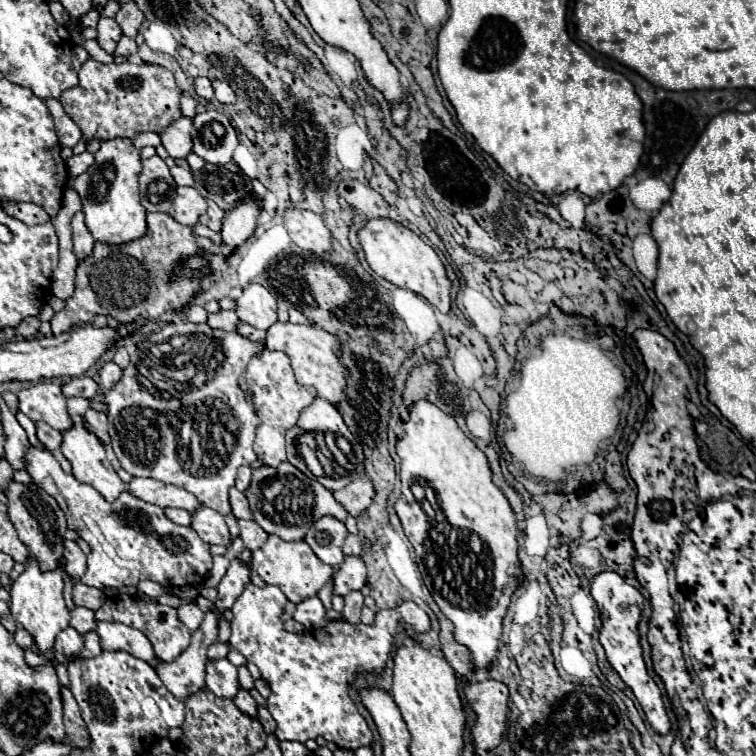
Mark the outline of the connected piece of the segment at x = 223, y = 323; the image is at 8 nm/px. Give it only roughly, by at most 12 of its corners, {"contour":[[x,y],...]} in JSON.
{"contour":[[234,310],[208,316],[208,326],[234,332],[238,316]]}

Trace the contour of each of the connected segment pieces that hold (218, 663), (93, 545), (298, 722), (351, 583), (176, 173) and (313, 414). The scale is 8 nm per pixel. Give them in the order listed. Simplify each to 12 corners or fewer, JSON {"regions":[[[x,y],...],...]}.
{"regions":[[[228,658],[206,662],[206,688],[216,696],[238,692],[236,666]],[[44,446],[24,470],[90,546],[82,584],[202,584],[210,546],[160,506],[104,500]],[[250,582],[230,646],[270,686],[276,738],[356,750],[372,734],[348,696],[384,668],[400,618],[290,634],[280,588]],[[346,556],[334,570],[334,596],[346,596],[366,584],[366,566]],[[180,166],[170,168],[178,186],[194,186],[192,172]],[[318,398],[298,424],[304,432],[334,432],[354,442],[336,406]]]}

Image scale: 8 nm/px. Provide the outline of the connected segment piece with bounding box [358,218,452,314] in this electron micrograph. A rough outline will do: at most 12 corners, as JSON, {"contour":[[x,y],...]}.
{"contour":[[366,220],[370,268],[450,310],[436,252],[394,220]]}

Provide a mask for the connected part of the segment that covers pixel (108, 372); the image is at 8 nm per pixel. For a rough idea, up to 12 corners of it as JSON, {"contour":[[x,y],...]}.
{"contour":[[114,362],[102,366],[100,386],[114,388],[120,378],[120,370]]}

